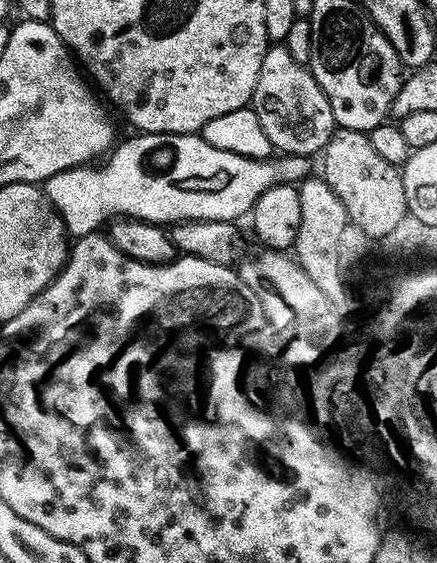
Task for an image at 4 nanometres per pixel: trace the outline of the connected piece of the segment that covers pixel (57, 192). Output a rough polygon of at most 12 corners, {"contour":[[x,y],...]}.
{"contour":[[135,133],[41,190],[68,236],[116,217],[239,221],[308,156]]}

